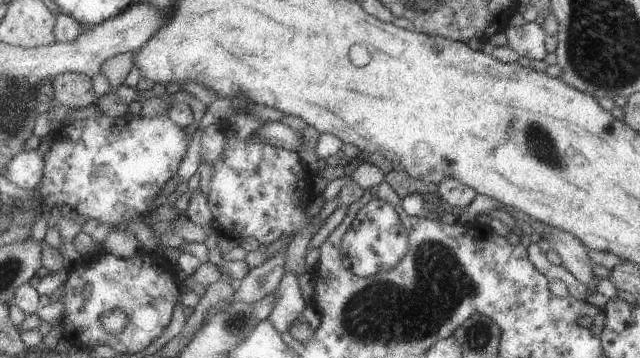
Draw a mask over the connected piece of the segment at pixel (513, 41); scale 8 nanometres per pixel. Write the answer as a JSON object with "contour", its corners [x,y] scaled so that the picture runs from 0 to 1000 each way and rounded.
{"contour":[[[834,59],[813,75],[795,75],[786,84],[792,109],[792,128],[808,145],[809,156],[827,165],[848,168],[853,145],[848,106],[855,98],[850,78]]]}

